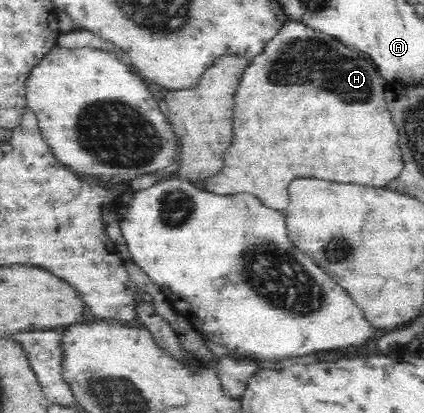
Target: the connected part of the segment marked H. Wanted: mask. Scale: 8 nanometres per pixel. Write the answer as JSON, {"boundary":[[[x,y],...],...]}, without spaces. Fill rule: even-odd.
{"boundary":[[[288,20],[282,27],[281,30],[271,39],[271,42],[269,44],[265,45],[265,48],[263,49],[263,54],[259,54],[259,56],[255,56],[255,60],[251,62],[251,66],[245,70],[245,74],[243,74],[243,78],[241,78],[241,84],[239,84],[239,88],[237,88],[237,92],[235,92],[235,106],[233,106],[233,140],[231,140],[231,146],[225,150],[225,154],[223,154],[223,170],[221,172],[217,172],[215,176],[209,176],[209,178],[205,178],[205,180],[202,180],[202,182],[199,182],[198,185],[205,191],[213,192],[213,194],[235,194],[235,192],[244,192],[244,193],[251,193],[255,196],[259,197],[259,200],[268,207],[271,207],[275,210],[280,210],[283,212],[283,208],[287,208],[287,205],[289,204],[289,193],[287,192],[287,186],[289,186],[289,182],[291,180],[295,180],[295,178],[323,178],[323,180],[335,180],[335,182],[359,182],[359,184],[371,184],[371,186],[379,186],[383,187],[387,184],[387,182],[391,182],[393,178],[397,178],[399,174],[401,174],[401,171],[403,170],[403,154],[401,153],[401,150],[399,150],[399,144],[398,142],[398,130],[397,127],[395,127],[395,124],[392,120],[392,115],[387,110],[387,106],[385,106],[385,102],[383,99],[383,94],[385,92],[386,87],[386,80],[383,78],[383,75],[379,73],[377,68],[375,68],[375,64],[369,60],[369,56],[367,54],[359,54],[359,52],[353,52],[353,48],[349,48],[349,46],[345,46],[343,42],[339,42],[339,40],[335,40],[335,38],[331,38],[331,36],[327,36],[327,34],[323,34],[322,32],[319,32],[318,30],[315,30],[313,28],[309,28],[309,25],[306,25],[305,23],[302,23],[301,21],[293,21]],[[325,94],[335,94],[335,98],[337,98],[337,102],[339,104],[343,104],[341,108],[339,108],[339,112],[337,112],[337,118],[335,118],[335,114],[333,116],[321,116],[321,114],[327,114],[325,112],[325,108],[329,108],[329,112],[335,112],[335,106],[333,106],[333,102],[325,102],[323,104],[323,98],[325,98]],[[325,152],[325,160],[327,160],[327,172],[311,172],[309,168],[289,168],[289,166],[305,166],[305,162],[309,162],[309,164],[315,164],[315,160],[321,156]]]}

